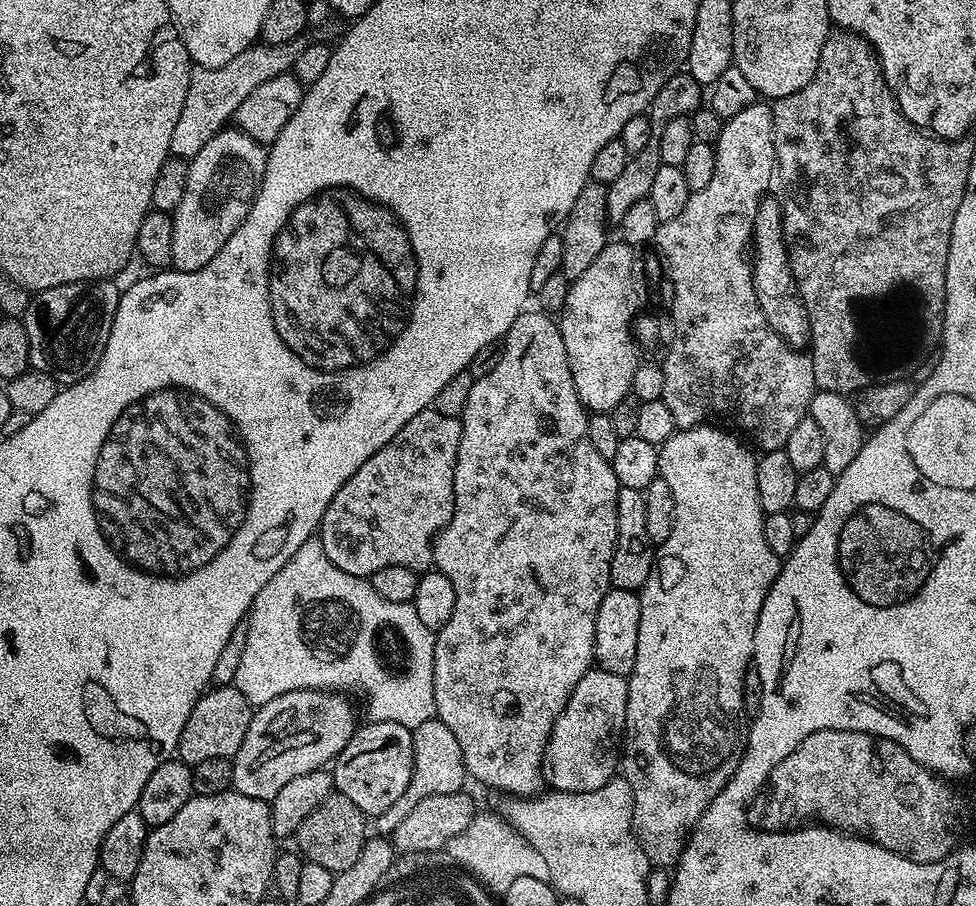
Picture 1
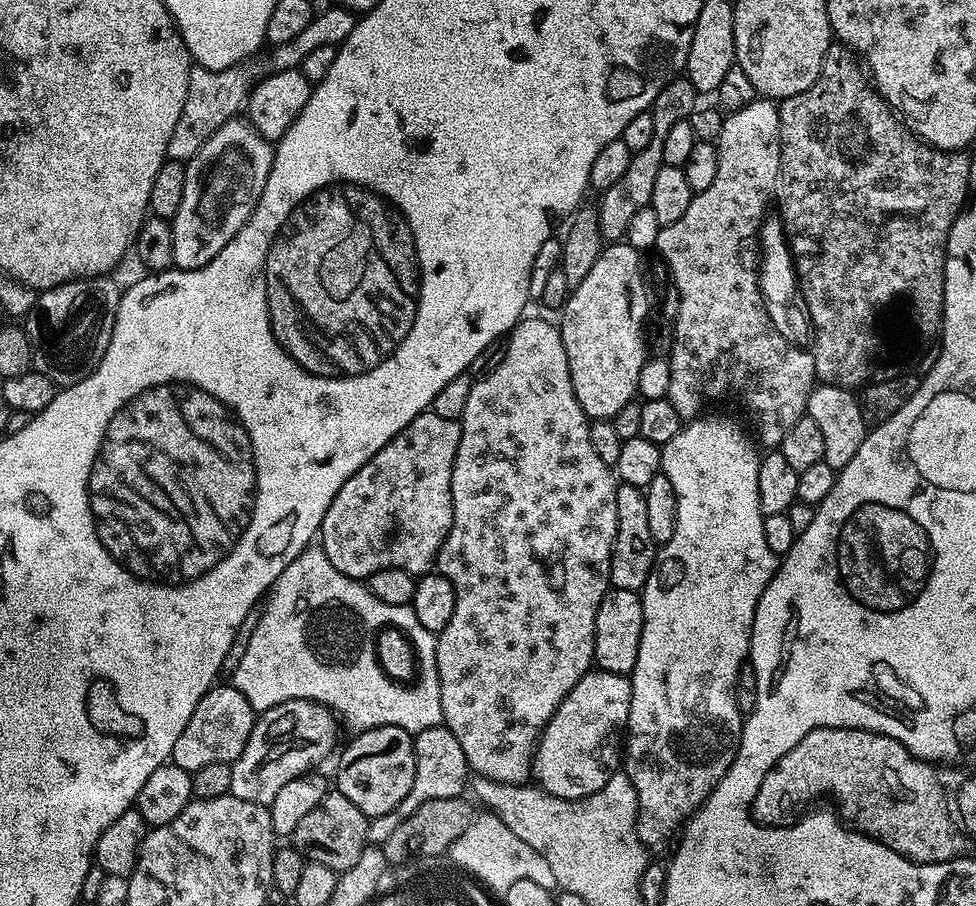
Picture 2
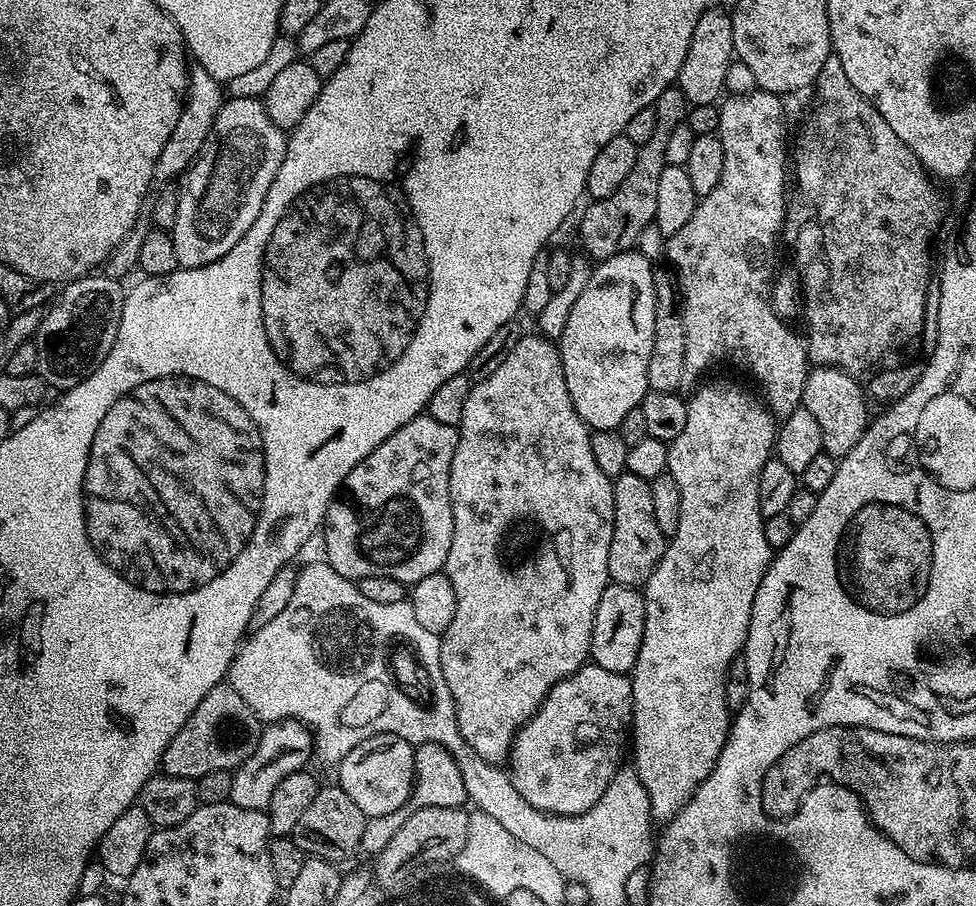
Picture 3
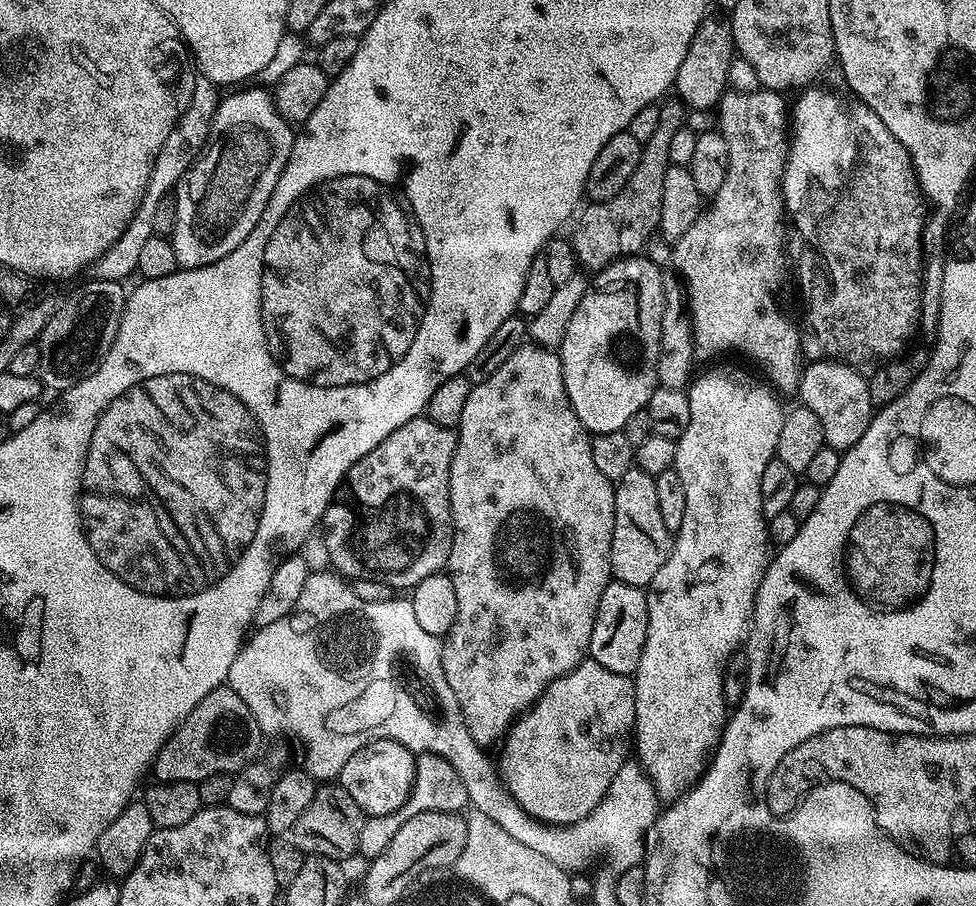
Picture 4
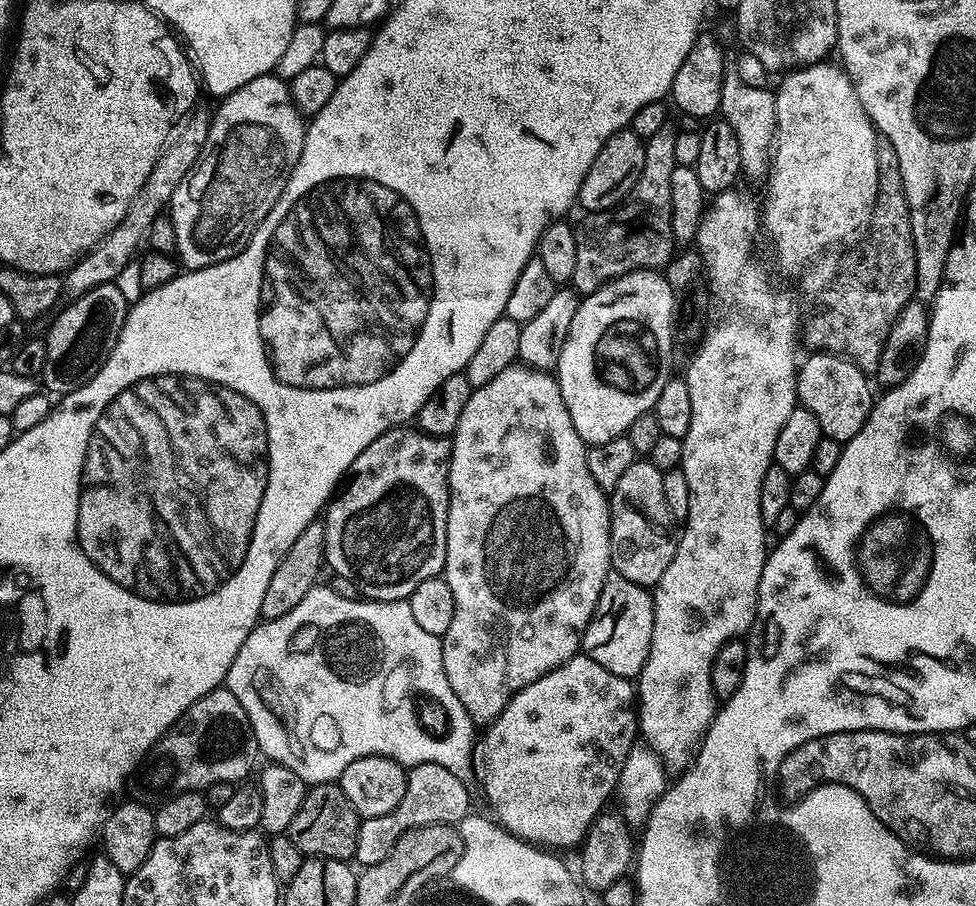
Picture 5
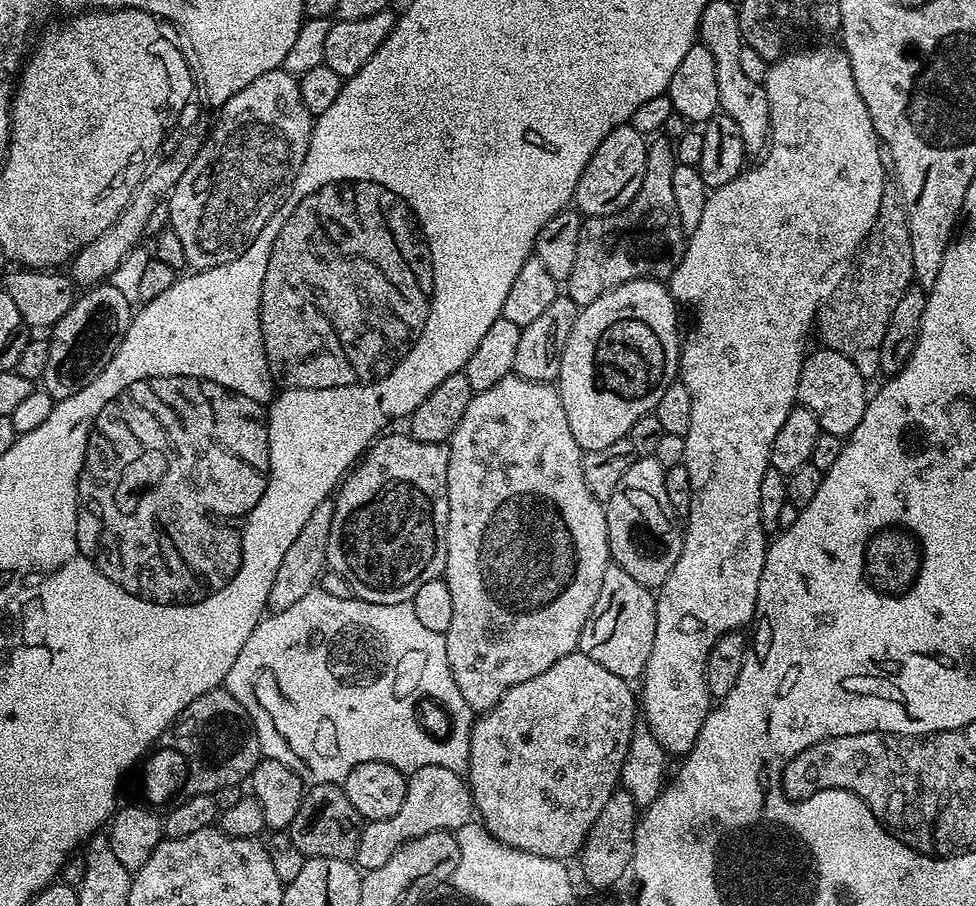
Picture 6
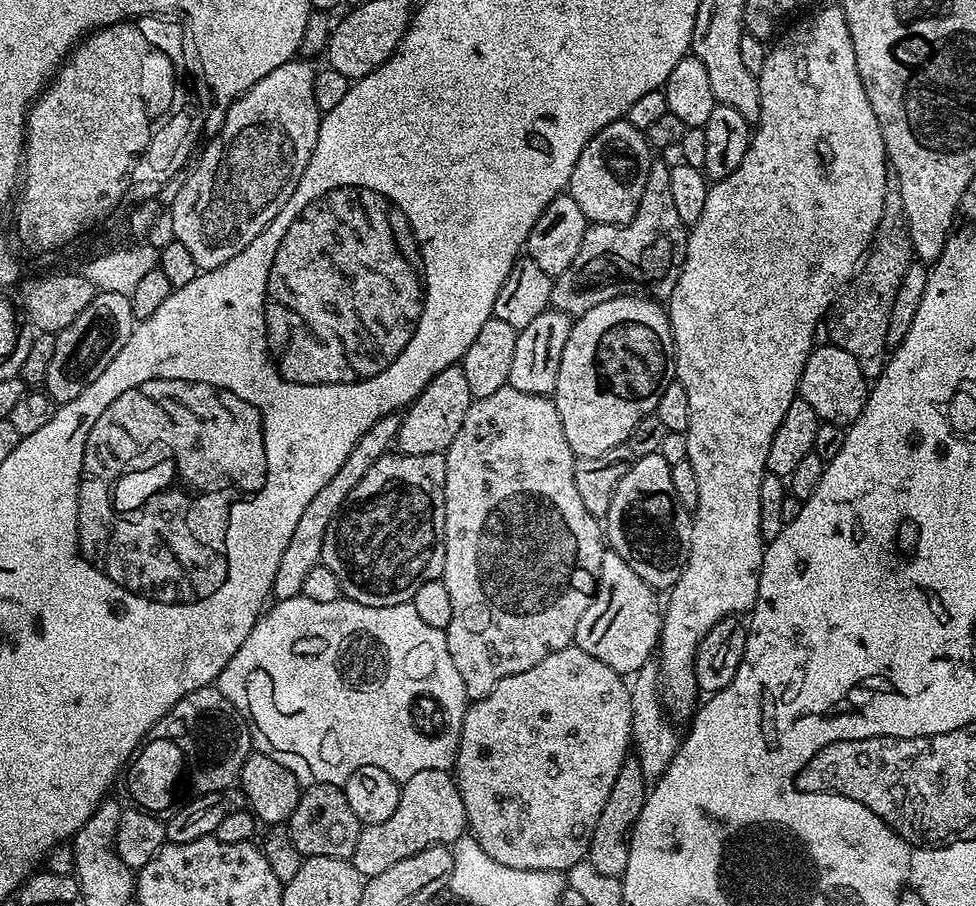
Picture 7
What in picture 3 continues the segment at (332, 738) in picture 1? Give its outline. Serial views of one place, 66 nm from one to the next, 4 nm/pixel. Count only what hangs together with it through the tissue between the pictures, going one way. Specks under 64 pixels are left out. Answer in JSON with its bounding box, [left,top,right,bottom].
[229,720,313,809]

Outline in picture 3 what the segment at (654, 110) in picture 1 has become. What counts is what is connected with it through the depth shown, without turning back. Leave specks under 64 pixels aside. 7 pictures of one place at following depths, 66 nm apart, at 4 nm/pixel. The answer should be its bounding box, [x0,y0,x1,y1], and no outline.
[580,86,690,262]

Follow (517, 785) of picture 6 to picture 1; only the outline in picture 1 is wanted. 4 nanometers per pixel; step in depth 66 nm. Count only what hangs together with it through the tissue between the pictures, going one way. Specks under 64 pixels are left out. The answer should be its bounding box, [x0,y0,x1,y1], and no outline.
[542,667,628,792]

